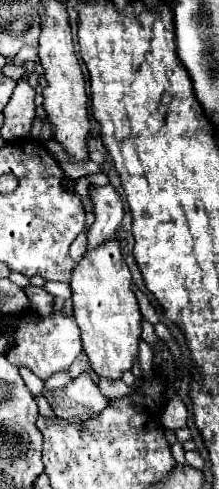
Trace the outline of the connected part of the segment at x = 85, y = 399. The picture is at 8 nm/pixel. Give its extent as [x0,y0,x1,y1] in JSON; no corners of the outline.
[20,369,110,423]

